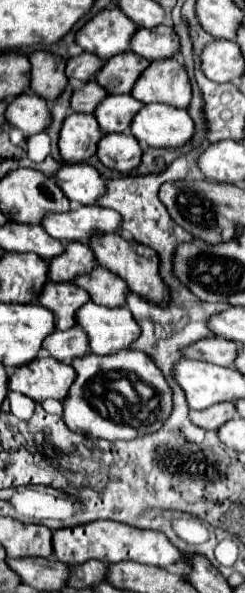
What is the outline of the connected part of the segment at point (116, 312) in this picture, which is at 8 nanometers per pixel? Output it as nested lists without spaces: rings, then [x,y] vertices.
[[[92,301],[78,311],[78,325],[86,329],[90,337],[90,349],[98,355],[112,355],[130,345],[140,337],[140,325],[134,321],[128,307],[102,307]]]

